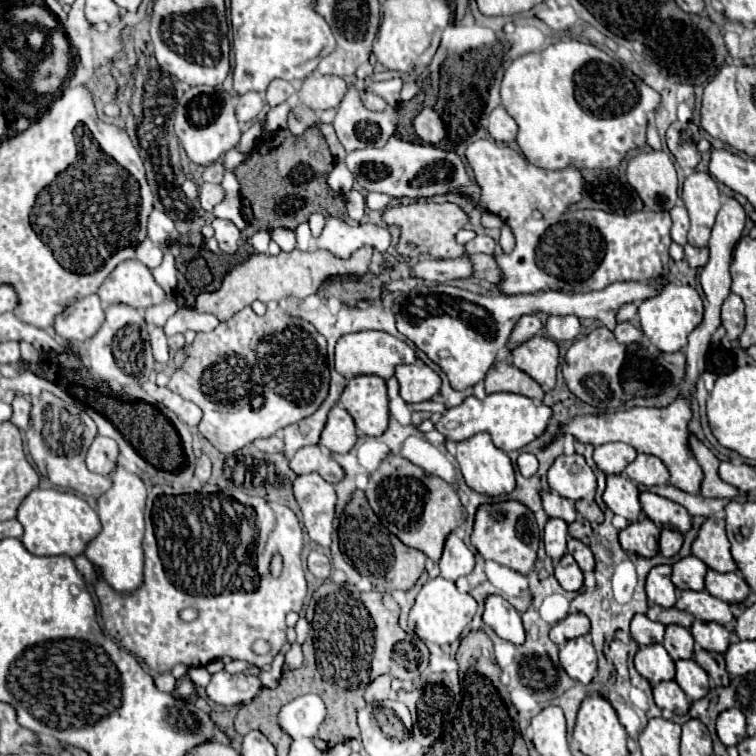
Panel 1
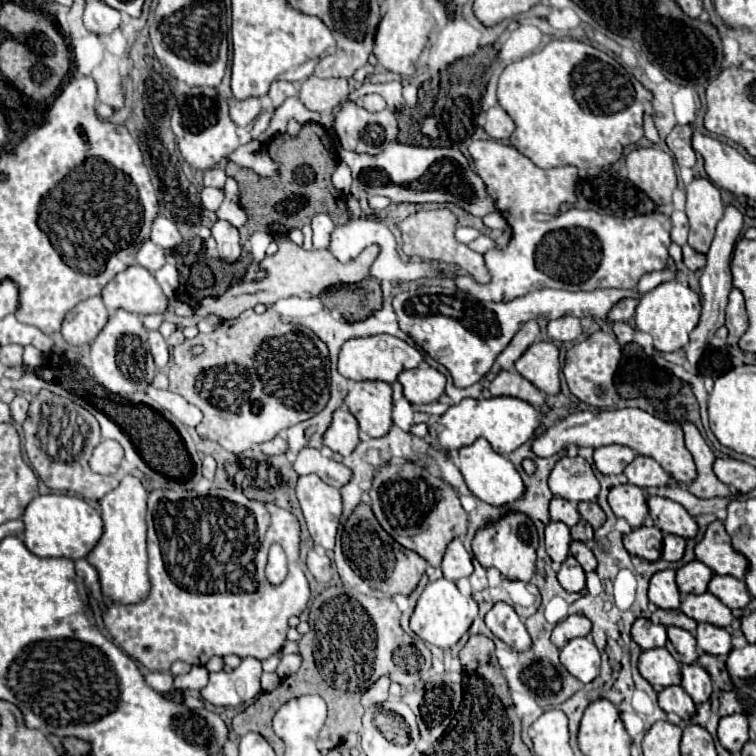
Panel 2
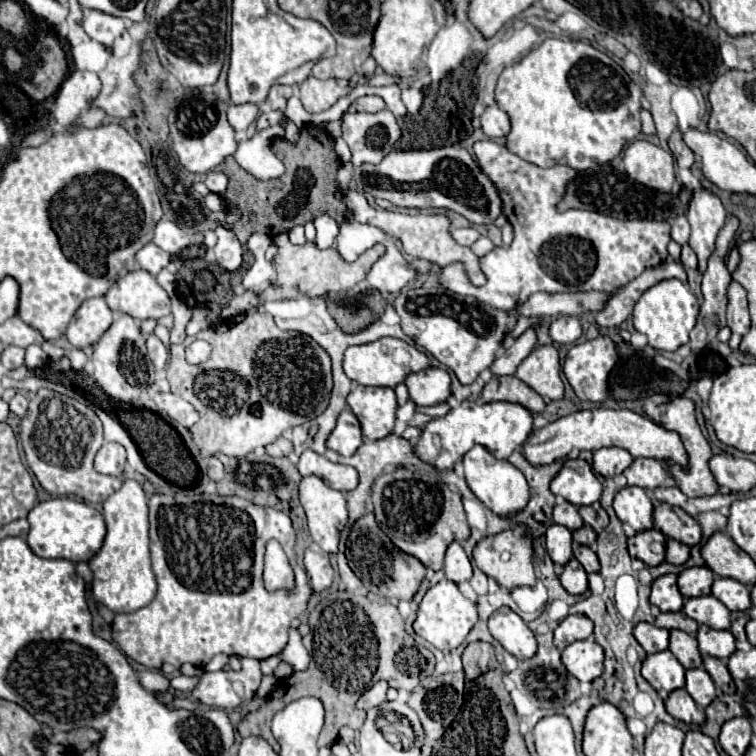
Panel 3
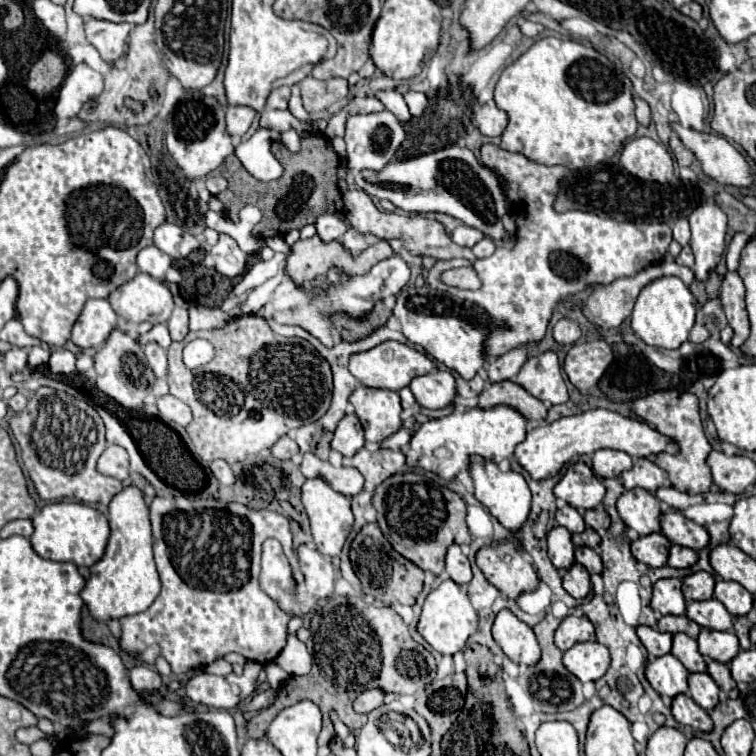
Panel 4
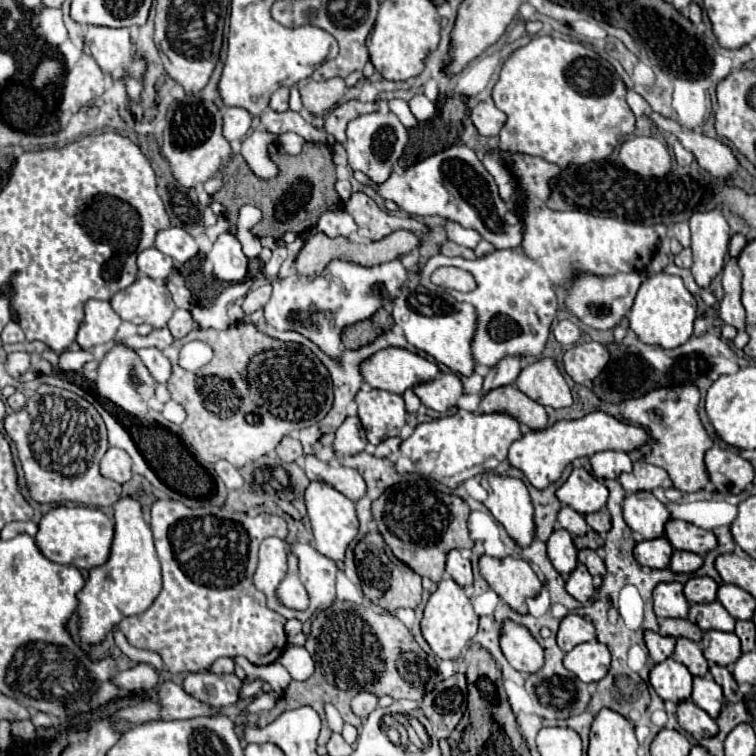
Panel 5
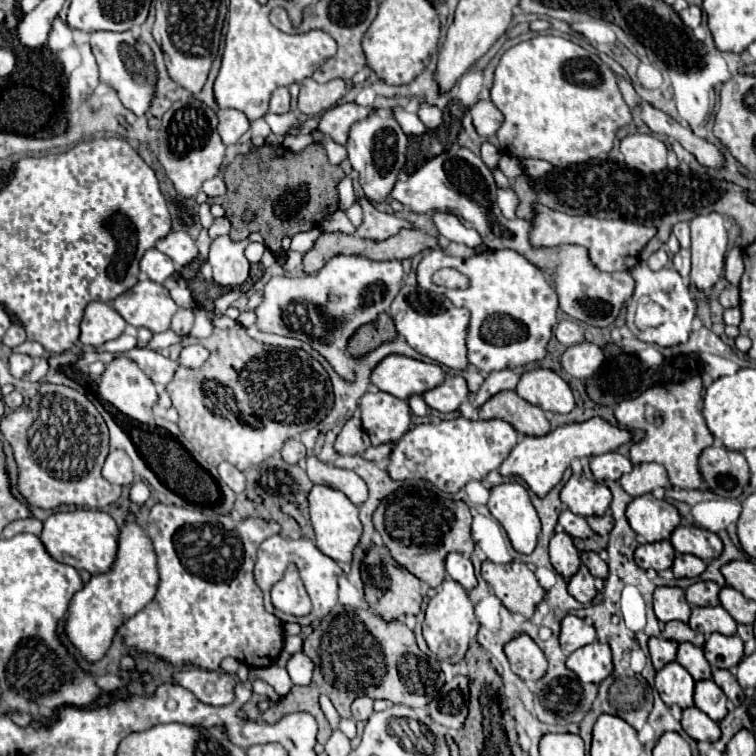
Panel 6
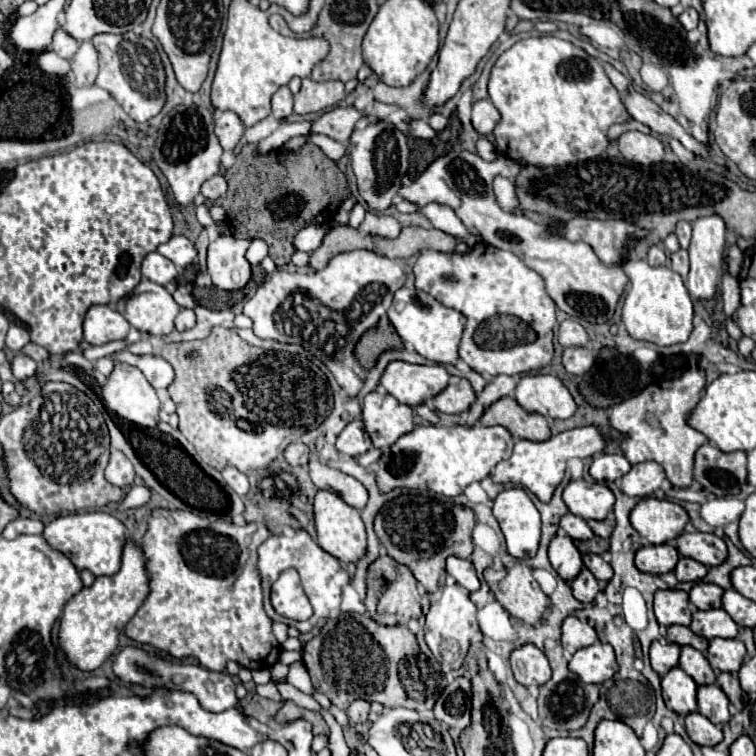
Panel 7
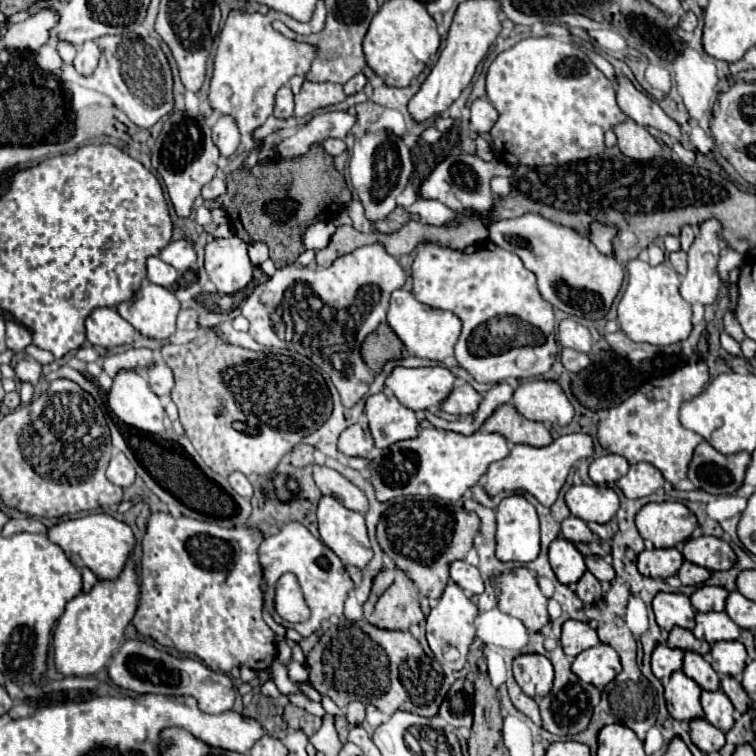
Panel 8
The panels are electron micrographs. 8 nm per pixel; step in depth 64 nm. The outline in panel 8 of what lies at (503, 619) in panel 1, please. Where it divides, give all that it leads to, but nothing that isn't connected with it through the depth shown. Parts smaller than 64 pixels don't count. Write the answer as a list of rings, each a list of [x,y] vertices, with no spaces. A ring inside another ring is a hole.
[[[524,654],[514,660],[514,678],[530,698],[544,698],[552,690],[554,670],[540,654]]]

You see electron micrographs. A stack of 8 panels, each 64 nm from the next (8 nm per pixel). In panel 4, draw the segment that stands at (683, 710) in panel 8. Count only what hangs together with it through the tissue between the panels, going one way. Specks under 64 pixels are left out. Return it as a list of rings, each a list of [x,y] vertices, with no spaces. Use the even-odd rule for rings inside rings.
[[[666,654],[654,658],[646,664],[646,678],[660,696],[676,698],[678,694],[688,694],[688,670],[678,658]]]

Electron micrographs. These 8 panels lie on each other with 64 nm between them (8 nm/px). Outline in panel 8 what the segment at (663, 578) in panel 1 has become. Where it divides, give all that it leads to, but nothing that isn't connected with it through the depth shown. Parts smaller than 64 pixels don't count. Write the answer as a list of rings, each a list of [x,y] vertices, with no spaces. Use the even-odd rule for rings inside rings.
[[[658,592],[652,600],[652,610],[660,630],[670,632],[674,626],[692,630],[694,628],[694,608],[690,598],[684,594]]]

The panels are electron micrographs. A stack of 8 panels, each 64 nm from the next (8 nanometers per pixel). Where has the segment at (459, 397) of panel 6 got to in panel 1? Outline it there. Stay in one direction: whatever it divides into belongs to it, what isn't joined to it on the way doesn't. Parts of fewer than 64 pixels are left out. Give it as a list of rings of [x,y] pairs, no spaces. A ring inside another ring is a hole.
[[[422,360],[414,366],[398,366],[396,378],[400,384],[400,396],[410,402],[424,402],[432,400],[440,392],[440,376],[428,368]]]

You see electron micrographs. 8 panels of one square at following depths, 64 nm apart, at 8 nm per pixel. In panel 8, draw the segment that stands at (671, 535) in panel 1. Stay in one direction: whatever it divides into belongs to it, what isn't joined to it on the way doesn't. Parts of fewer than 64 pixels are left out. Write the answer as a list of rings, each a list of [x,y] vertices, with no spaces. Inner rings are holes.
[[[684,562],[678,570],[678,578],[684,586],[702,586],[710,578],[710,572],[702,570],[700,566],[694,566],[692,562]]]

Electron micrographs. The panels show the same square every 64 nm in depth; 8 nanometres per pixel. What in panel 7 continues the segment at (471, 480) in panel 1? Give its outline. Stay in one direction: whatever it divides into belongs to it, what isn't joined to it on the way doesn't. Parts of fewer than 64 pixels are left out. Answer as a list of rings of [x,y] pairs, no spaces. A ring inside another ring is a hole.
[[[512,488],[494,500],[494,516],[506,540],[506,552],[518,560],[532,558],[540,542],[540,514],[522,488]]]

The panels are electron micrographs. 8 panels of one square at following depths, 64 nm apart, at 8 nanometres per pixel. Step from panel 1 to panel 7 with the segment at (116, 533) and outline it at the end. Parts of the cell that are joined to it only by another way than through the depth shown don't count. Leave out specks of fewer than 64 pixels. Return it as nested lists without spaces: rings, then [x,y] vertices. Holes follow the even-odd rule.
[[[128,542],[122,554],[122,568],[114,576],[98,576],[90,588],[80,590],[66,602],[58,630],[58,644],[66,660],[84,672],[100,668],[118,648],[122,628],[146,600],[146,582],[148,578],[142,550],[134,542]]]

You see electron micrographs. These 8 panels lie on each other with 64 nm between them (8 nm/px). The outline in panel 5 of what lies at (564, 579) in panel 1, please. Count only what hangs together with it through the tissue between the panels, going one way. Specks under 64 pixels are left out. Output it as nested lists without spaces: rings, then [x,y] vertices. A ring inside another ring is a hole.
[[[578,564],[576,570],[568,576],[566,580],[566,590],[570,596],[574,596],[576,600],[580,600],[582,604],[588,602],[594,596],[594,586],[592,586],[592,576],[586,570],[586,566]]]

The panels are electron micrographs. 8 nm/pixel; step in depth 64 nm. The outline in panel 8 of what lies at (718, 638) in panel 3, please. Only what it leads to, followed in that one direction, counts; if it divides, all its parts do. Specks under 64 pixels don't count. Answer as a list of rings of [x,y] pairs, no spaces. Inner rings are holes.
[[[716,642],[710,650],[712,668],[720,676],[738,676],[746,666],[746,648],[742,642]]]

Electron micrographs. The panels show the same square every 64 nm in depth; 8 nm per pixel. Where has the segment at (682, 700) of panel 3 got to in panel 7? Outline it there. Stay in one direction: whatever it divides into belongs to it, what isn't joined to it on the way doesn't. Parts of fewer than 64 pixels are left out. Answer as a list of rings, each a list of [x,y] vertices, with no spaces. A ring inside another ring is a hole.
[[[694,712],[694,714],[686,716],[686,732],[688,732],[690,740],[698,746],[716,746],[724,738],[722,728],[714,726],[700,712]]]

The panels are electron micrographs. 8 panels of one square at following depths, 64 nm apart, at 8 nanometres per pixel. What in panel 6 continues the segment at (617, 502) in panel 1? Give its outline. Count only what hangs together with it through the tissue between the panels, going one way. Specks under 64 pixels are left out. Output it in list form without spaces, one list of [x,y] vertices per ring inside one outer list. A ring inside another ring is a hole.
[[[652,494],[634,498],[626,510],[632,530],[648,542],[668,540],[670,534],[682,524],[682,516],[668,500],[656,500]]]

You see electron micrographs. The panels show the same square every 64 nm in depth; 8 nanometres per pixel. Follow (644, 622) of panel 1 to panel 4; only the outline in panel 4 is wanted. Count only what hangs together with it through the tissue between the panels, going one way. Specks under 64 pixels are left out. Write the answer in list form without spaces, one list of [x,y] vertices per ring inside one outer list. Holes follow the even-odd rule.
[[[638,626],[638,636],[646,646],[650,658],[658,658],[670,652],[672,648],[672,634],[662,634],[650,626]]]

